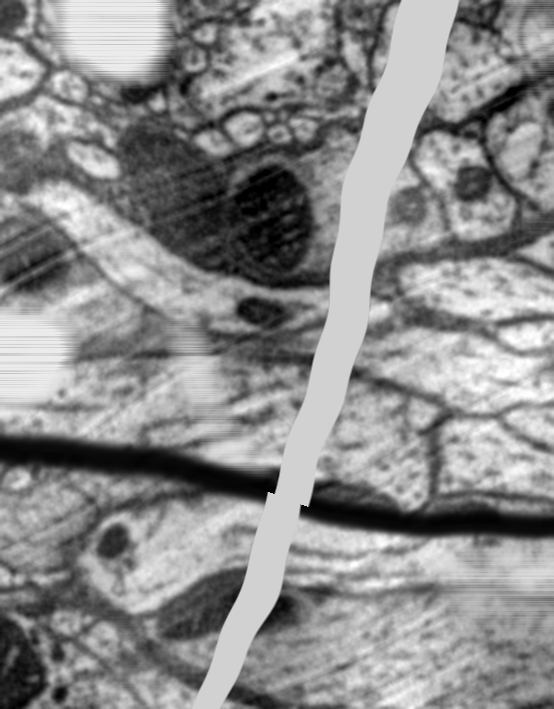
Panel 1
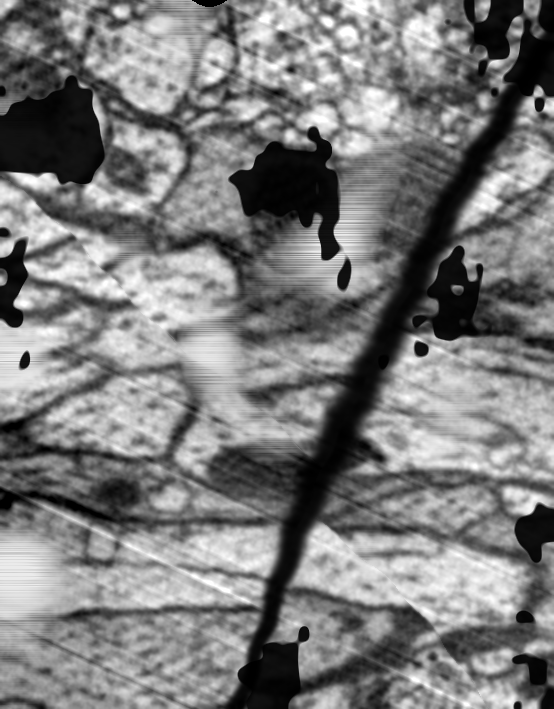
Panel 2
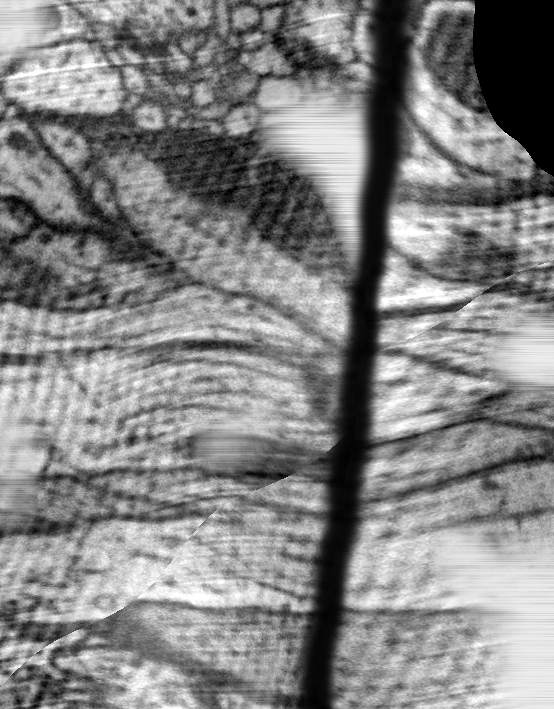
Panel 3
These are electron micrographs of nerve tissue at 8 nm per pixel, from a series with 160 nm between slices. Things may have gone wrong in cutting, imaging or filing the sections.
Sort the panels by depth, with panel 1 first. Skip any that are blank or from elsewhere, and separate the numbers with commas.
1, 2, 3

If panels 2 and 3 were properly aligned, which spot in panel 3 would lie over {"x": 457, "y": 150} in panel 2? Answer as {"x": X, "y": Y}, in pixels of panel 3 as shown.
{"x": 149, "y": 137}

